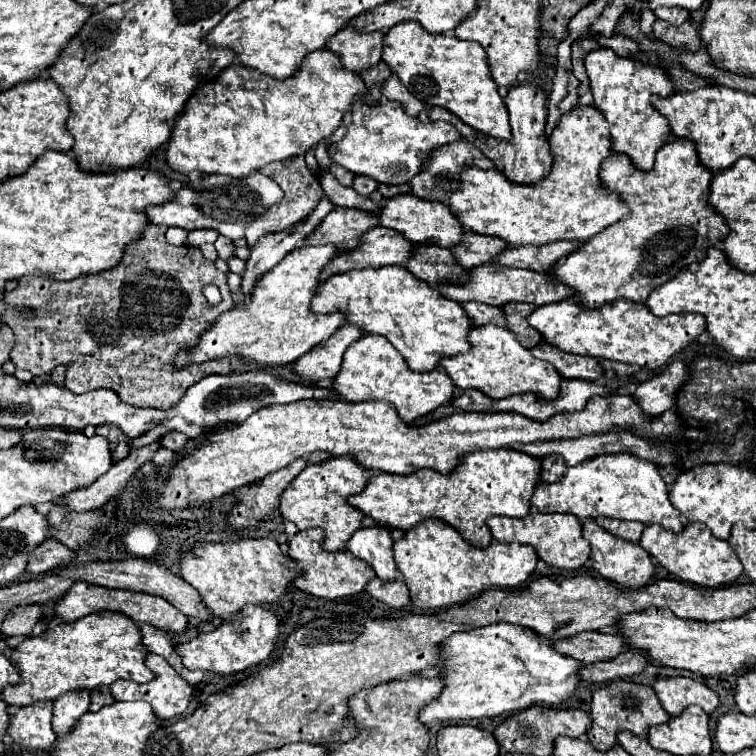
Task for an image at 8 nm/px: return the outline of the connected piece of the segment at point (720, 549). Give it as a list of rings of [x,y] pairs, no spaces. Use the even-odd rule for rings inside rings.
[[[688,523],[682,533],[668,533],[658,525],[648,525],[644,527],[638,543],[664,569],[668,569],[680,581],[686,581],[686,583],[716,589],[716,587],[734,583],[742,575],[742,565],[738,557],[732,553],[732,547],[728,545],[728,541],[712,537],[710,529],[704,523]]]

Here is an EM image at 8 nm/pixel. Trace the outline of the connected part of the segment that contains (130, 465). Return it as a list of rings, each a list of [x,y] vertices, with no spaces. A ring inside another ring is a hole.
[[[158,443],[140,447],[140,449],[130,449],[130,455],[118,463],[114,463],[98,481],[94,481],[90,487],[82,487],[82,489],[74,489],[68,495],[64,495],[62,505],[68,511],[76,511],[76,513],[84,513],[90,509],[98,509],[102,507],[108,499],[116,497],[126,483],[130,481],[130,477],[136,473],[136,469],[140,465],[144,465],[146,461],[150,461],[152,453],[156,453],[156,449],[160,449]]]

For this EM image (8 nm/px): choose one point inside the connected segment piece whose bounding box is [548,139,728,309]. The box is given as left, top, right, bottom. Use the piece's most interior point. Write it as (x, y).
(670, 224)

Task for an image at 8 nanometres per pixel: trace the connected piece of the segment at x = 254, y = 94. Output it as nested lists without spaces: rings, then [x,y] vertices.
[[[326,49],[308,53],[302,65],[288,79],[274,79],[244,65],[226,67],[216,79],[200,85],[196,93],[186,101],[184,111],[174,119],[172,133],[166,149],[166,163],[178,173],[218,173],[228,177],[246,177],[268,163],[282,161],[294,155],[304,155],[316,147],[322,139],[328,139],[342,123],[344,109],[350,107],[358,93],[368,93],[358,73],[346,71],[340,59]]]

